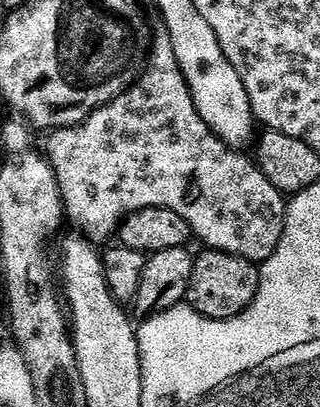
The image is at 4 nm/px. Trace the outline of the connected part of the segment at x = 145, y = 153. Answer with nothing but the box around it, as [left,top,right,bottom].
[44,29,287,265]

